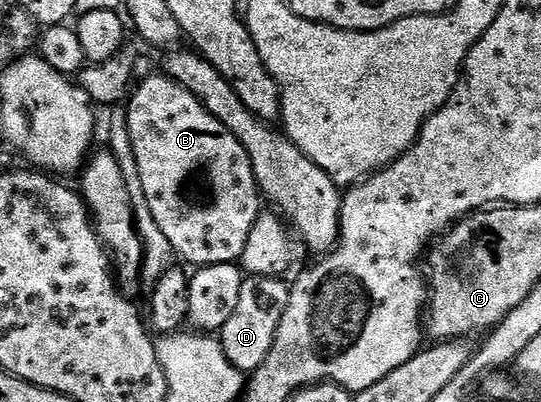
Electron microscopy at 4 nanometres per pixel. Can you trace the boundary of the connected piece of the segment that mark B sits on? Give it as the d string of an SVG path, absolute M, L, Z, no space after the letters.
M153 74L147 77L146 80L141 81L129 93L128 103L124 109L127 114L128 134L131 135L132 152L135 154L136 169L139 170L140 181L144 188L148 207L152 210L152 217L156 218L160 230L164 232L165 237L171 242L175 253L181 258L183 256L187 260L187 262L185 261L187 265L194 264L193 266L232 264L241 261L244 254L244 246L248 246L248 234L252 234L252 226L258 221L260 215L260 207L258 208L258 200L260 201L258 183L254 177L252 162L248 158L244 146L196 97L188 94L188 90L184 90L184 86L180 86L175 80L170 79L165 74Z

